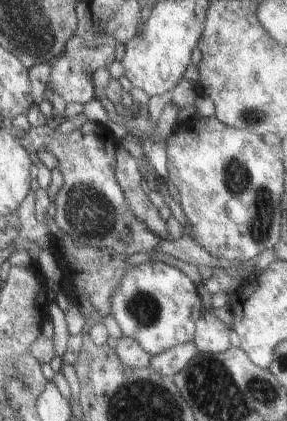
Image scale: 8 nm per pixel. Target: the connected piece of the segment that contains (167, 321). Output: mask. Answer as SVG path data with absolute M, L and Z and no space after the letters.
M146 261L129 266L119 288L111 294L111 313L122 336L133 338L152 357L192 341L196 322L204 312L197 285L179 268L163 262Z

